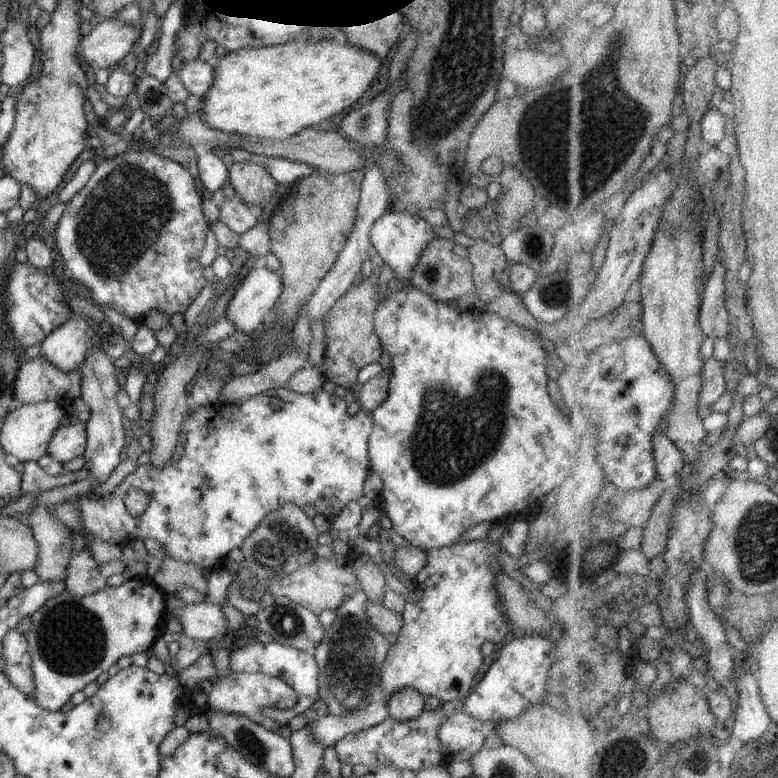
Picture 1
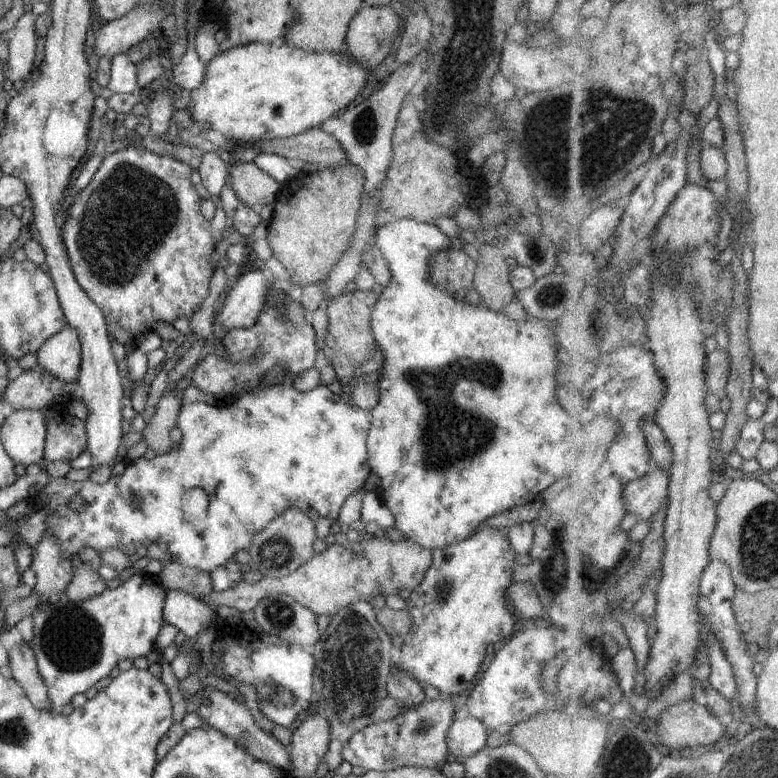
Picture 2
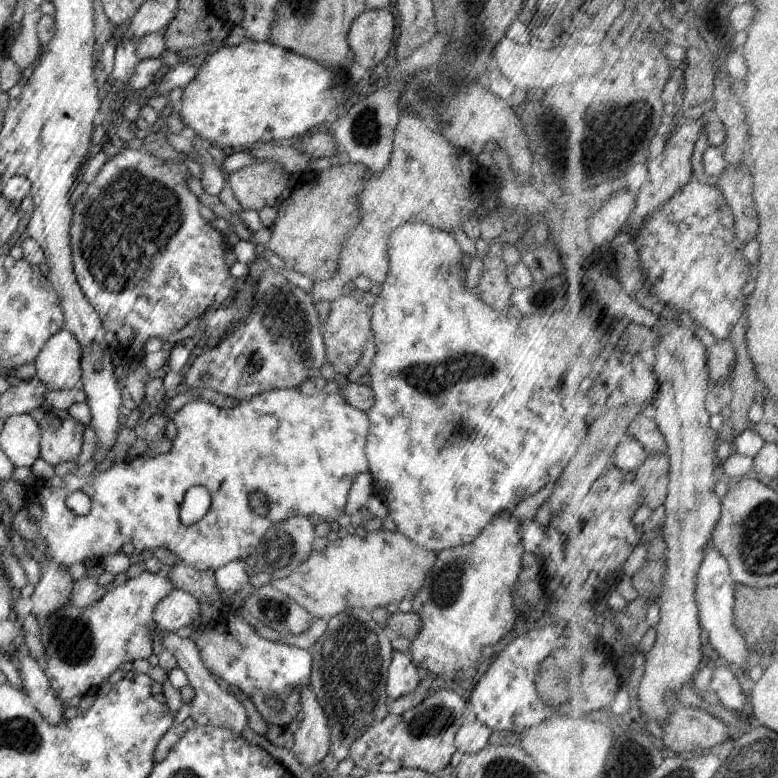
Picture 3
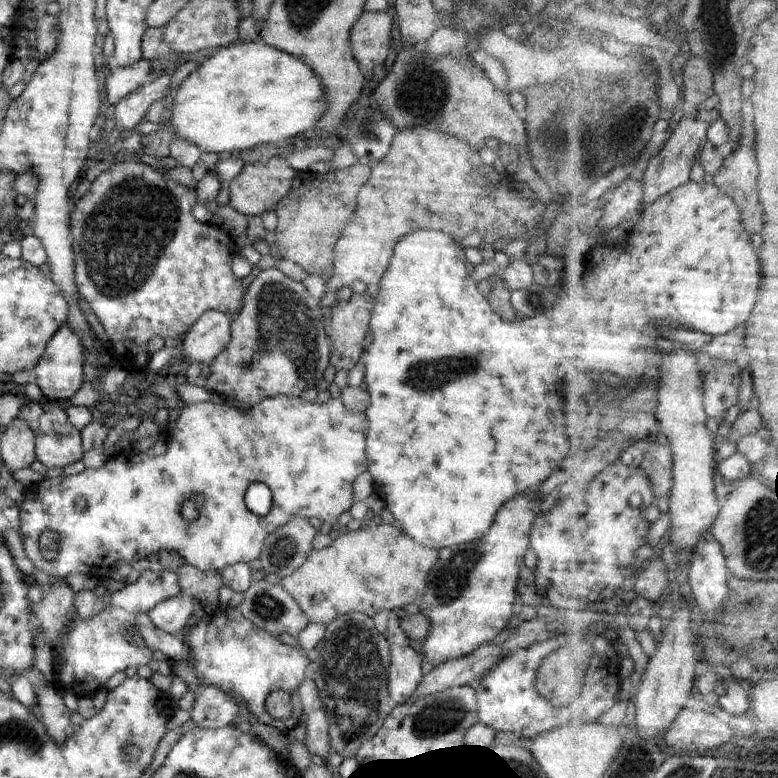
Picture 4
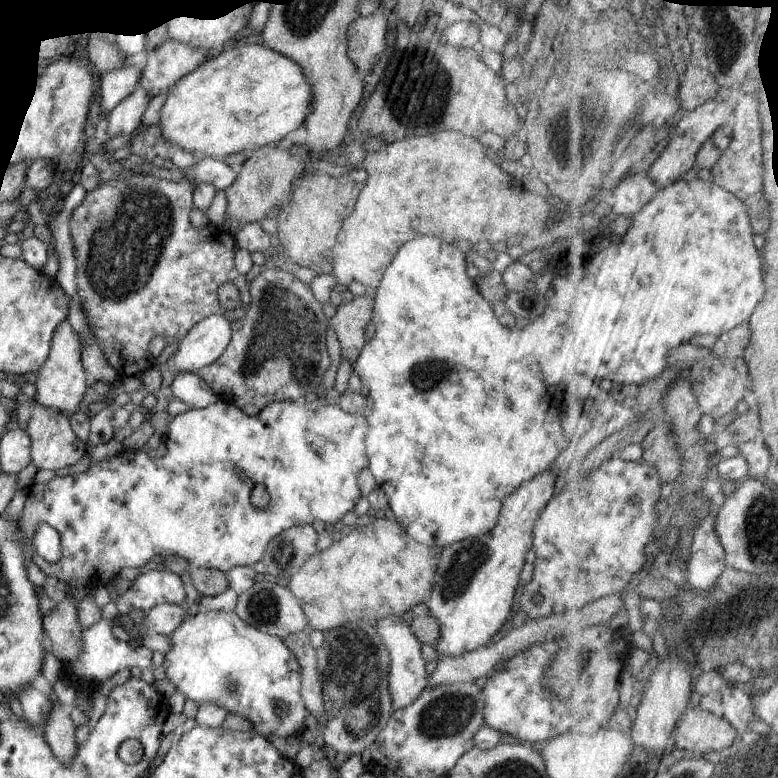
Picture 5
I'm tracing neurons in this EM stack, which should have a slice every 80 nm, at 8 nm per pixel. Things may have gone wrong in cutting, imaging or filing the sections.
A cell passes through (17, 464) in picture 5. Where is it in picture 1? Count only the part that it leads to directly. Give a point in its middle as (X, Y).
(25, 434)

